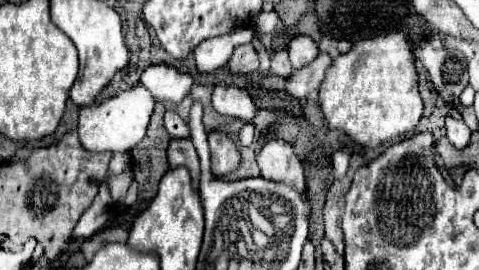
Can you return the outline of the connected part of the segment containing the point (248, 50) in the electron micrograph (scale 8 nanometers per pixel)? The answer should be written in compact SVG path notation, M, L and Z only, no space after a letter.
M253 44L237 46L229 60L229 70L237 74L251 74L257 68L259 68L259 56L257 56L257 66L255 66L255 46Z

